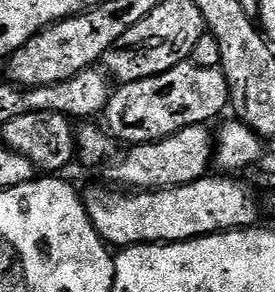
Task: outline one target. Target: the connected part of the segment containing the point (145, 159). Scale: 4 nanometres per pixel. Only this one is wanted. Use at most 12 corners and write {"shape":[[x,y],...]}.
{"shape":[[186,126],[131,145],[111,165],[124,190],[201,180],[214,164],[214,132]]}

